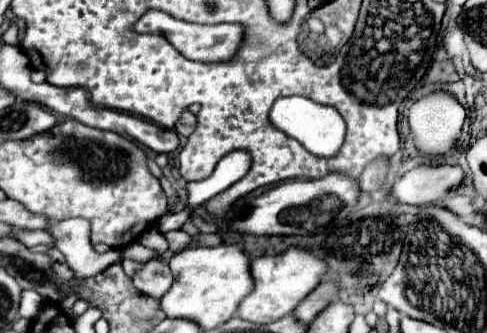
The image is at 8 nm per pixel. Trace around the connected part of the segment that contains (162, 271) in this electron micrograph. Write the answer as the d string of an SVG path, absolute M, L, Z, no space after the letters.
M148 260L132 278L134 286L140 292L146 292L146 296L154 296L156 300L164 296L164 292L172 286L172 274L166 264L160 260Z

